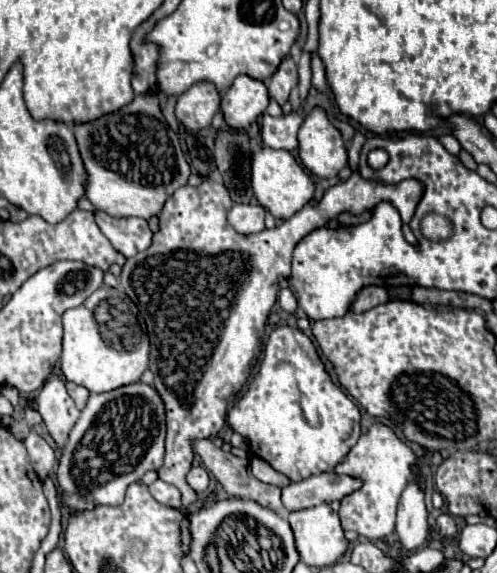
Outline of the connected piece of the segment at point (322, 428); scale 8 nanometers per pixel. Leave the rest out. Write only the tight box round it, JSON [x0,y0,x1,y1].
[228,326,360,482]

